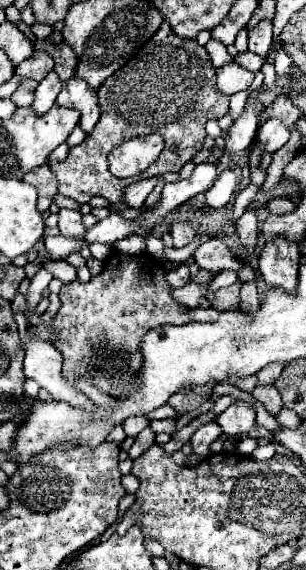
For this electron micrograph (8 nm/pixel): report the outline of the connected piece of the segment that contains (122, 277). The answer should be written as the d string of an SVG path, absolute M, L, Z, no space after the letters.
M113 251L111 257L107 259L105 269L99 275L93 275L87 283L81 283L79 279L75 279L73 283L63 285L59 293L61 309L57 311L57 315L49 323L41 321L39 325L29 325L27 333L43 341L51 341L51 335L59 337L59 341L55 341L53 345L63 355L63 377L67 385L75 387L77 381L87 379L87 381L93 381L93 385L99 387L103 393L117 399L125 399L125 397L131 397L131 393L135 391L135 381L139 377L139 369L143 361L143 355L139 349L141 337L153 327L159 327L165 323L185 325L191 321L189 307L175 301L171 291L173 289L167 281L167 271L159 261L147 255L127 255L121 251Z

